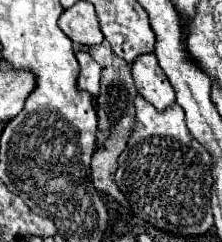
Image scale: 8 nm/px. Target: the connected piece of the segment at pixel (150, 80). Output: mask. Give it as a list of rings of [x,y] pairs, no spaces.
[[[154,52],[140,54],[132,62],[132,78],[134,78],[134,86],[136,86],[138,94],[144,96],[150,104],[154,104],[156,110],[164,110],[166,106],[176,102],[174,90],[166,78],[166,74],[158,66]]]

